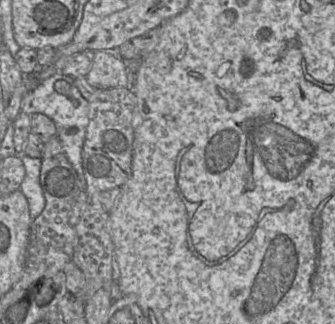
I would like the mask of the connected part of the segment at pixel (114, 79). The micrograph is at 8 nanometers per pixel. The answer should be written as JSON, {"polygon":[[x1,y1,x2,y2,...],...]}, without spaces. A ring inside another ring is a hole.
{"polygon":[[103,50,95,51,86,80,92,87,99,90,129,87,127,66,124,60]]}

